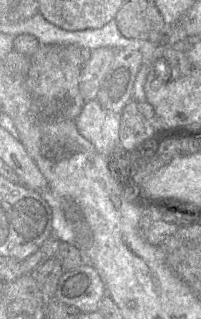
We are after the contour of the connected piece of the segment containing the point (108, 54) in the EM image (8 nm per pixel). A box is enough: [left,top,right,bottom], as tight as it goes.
[79,47,116,102]

